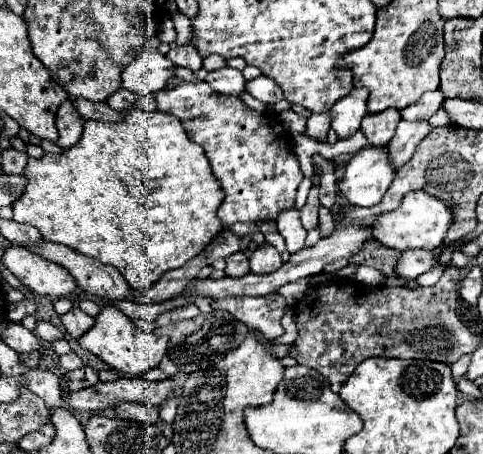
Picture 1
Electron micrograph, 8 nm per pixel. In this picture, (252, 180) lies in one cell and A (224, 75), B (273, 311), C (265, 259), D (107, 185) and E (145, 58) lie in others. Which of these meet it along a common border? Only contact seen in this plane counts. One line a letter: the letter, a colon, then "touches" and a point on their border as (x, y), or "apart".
A: touches (219, 92)
B: apart
C: apart
D: touches (204, 156)
E: touches (164, 87)

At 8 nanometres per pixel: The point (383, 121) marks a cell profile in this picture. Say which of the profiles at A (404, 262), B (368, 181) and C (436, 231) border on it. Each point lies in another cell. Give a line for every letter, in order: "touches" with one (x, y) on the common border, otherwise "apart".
A: apart
B: touches (377, 145)
C: apart

